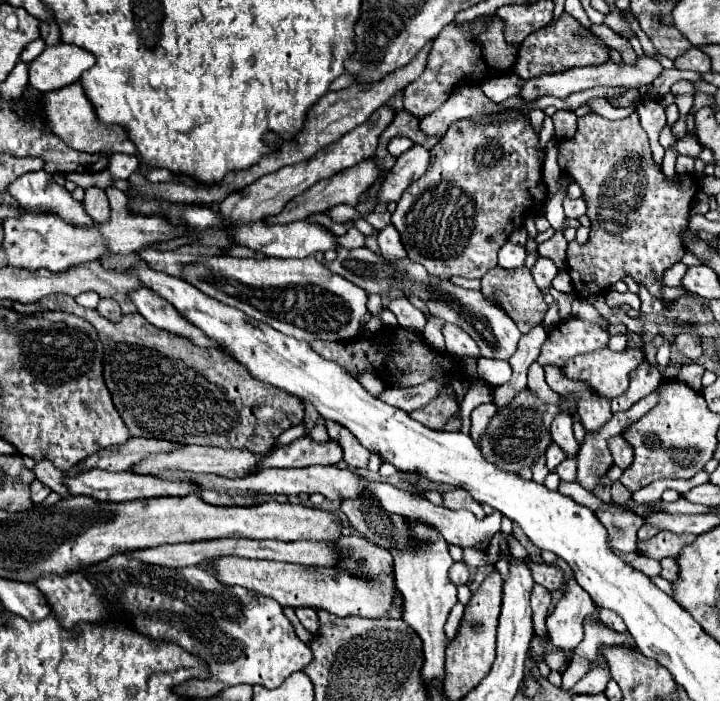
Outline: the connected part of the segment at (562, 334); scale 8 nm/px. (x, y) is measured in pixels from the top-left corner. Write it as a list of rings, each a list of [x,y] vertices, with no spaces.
[[[574,316],[568,322],[562,322],[550,330],[550,336],[542,346],[538,362],[542,366],[554,364],[562,368],[568,358],[574,358],[578,354],[586,354],[598,348],[606,348],[608,340],[610,336],[604,328]]]

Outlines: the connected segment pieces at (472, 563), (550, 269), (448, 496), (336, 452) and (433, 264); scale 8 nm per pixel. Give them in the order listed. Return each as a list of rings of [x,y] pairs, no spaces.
[[[463,548],[463,560],[472,568],[478,568],[488,564],[486,553],[473,548]]]
[[[538,256],[536,264],[532,268],[532,276],[534,276],[536,286],[542,290],[542,294],[548,294],[548,288],[550,288],[550,284],[552,284],[552,280],[554,280],[556,274],[558,274],[556,264],[552,260],[548,260],[548,258]]]
[[[454,488],[454,490],[448,490],[444,492],[444,506],[450,508],[450,510],[470,510],[476,518],[484,518],[484,510],[480,506],[480,502],[476,502],[466,490],[460,490],[460,488]]]
[[[308,436],[290,442],[288,446],[274,448],[264,462],[262,468],[306,468],[314,464],[338,464],[342,460],[342,450],[338,442],[316,442]]]
[[[480,116],[476,118],[468,118],[468,120],[460,120],[460,122],[454,122],[446,136],[430,150],[430,164],[428,164],[428,170],[424,176],[420,176],[418,180],[414,180],[408,190],[402,194],[402,198],[398,200],[398,206],[396,206],[396,212],[392,214],[392,224],[394,228],[400,232],[400,238],[402,238],[402,244],[408,252],[408,258],[412,258],[414,262],[422,264],[428,274],[432,274],[434,278],[450,278],[454,274],[458,276],[466,276],[466,278],[482,278],[486,274],[486,270],[494,268],[496,266],[496,254],[498,250],[504,246],[504,242],[508,240],[508,236],[520,228],[524,224],[524,218],[526,216],[536,216],[540,214],[540,208],[542,208],[542,202],[546,198],[546,186],[542,182],[542,154],[540,150],[536,148],[538,144],[538,134],[532,130],[530,126],[530,120],[528,118],[518,118],[518,120],[512,120],[512,122],[500,122],[500,124],[482,124],[482,126],[476,126],[474,120],[478,120]]]

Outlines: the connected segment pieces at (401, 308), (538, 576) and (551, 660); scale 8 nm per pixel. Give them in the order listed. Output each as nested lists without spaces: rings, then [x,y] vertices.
[[[394,298],[388,304],[388,310],[396,316],[398,326],[404,326],[404,328],[410,328],[410,330],[414,328],[414,330],[418,330],[418,334],[422,334],[424,324],[426,324],[424,312],[418,310],[416,306],[412,306],[406,298]]]
[[[532,562],[530,564],[530,570],[532,570],[534,582],[536,584],[542,584],[550,592],[562,588],[564,574],[562,574],[562,570],[556,564],[536,564],[536,562]]]
[[[544,652],[544,660],[552,671],[564,672],[568,666],[568,656],[560,654],[560,652]]]

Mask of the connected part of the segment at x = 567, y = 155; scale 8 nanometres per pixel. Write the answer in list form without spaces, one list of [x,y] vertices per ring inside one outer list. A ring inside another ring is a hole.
[[[632,112],[624,120],[614,122],[598,114],[578,118],[576,134],[568,140],[558,142],[558,162],[564,174],[568,174],[582,188],[582,198],[588,206],[586,216],[592,222],[590,238],[584,246],[568,244],[566,264],[576,296],[580,294],[582,298],[588,298],[592,294],[602,294],[614,282],[630,276],[638,284],[642,284],[654,298],[662,300],[662,286],[658,286],[658,282],[662,280],[664,272],[684,256],[680,236],[682,230],[688,226],[688,210],[694,202],[694,196],[698,194],[696,184],[684,184],[684,180],[694,182],[694,178],[690,174],[676,176],[670,182],[664,178],[660,166],[656,166],[656,162],[652,160],[650,142],[646,132],[638,124],[636,112]]]

